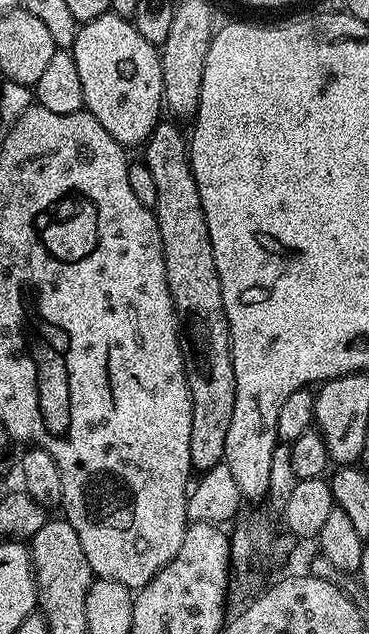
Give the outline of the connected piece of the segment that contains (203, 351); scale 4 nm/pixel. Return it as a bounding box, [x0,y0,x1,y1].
[144,120,236,471]

